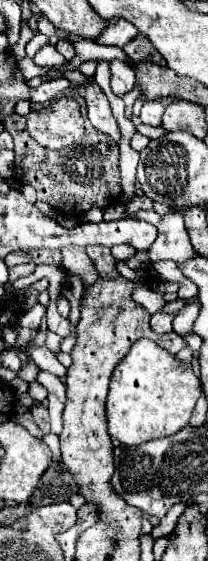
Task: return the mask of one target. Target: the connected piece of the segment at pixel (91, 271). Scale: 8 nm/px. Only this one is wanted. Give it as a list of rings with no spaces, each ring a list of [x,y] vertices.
[[[67,246],[67,250],[61,250],[61,254],[63,254],[63,262],[61,262],[63,270],[79,274],[83,278],[85,286],[93,284],[99,278],[97,270],[83,246]]]

